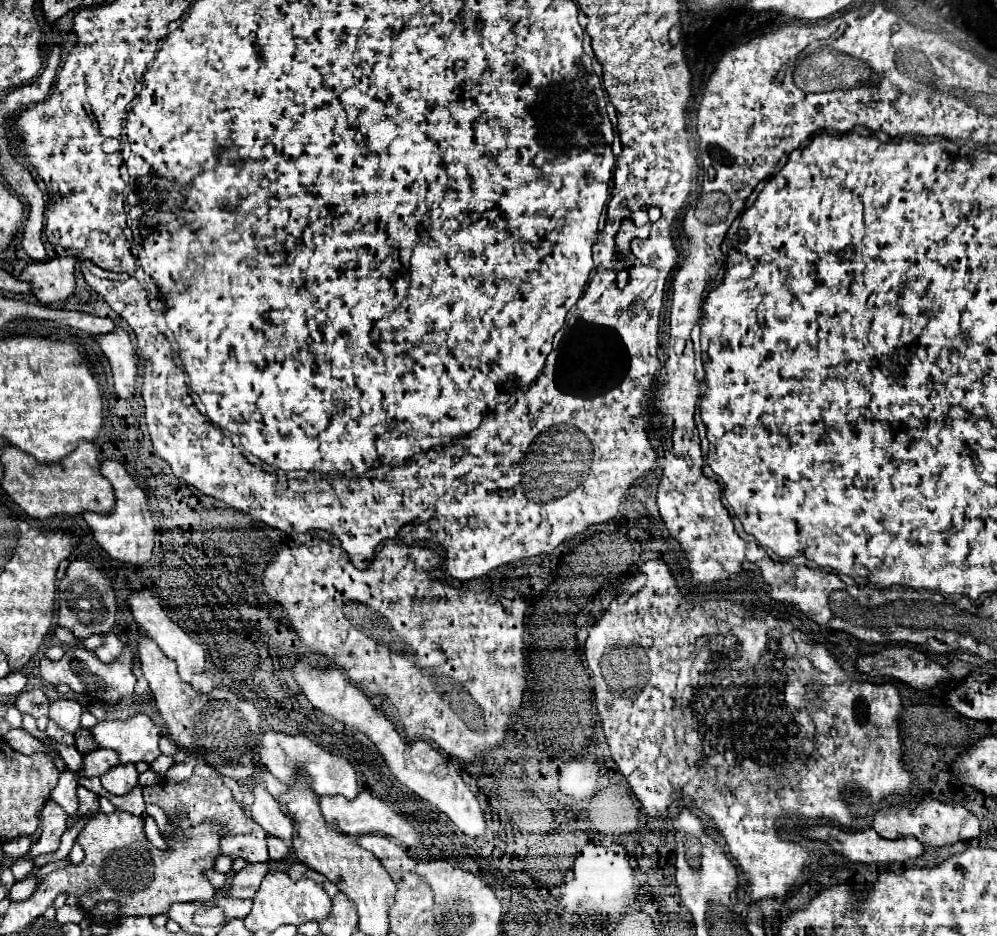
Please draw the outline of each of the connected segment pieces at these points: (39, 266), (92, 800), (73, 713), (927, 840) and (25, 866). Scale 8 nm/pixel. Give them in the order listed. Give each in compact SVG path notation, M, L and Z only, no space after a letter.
M55 257L45 263L31 263L23 269L19 279L29 281L35 297L43 303L65 301L75 295L75 257Z
M79 785L77 787L77 797L79 797L79 813L95 811L95 807L99 803L99 797L93 791L89 791L83 785Z
M53 699L49 705L49 719L57 723L57 727L75 733L79 727L79 717L81 717L81 705L73 699Z
M923 797L921 803L909 811L909 809L899 809L899 807L891 807L891 809L883 809L875 815L873 821L873 829L885 837L885 839L899 839L899 837L917 837L925 847L945 847L945 845L953 845L959 841L969 841L981 835L981 825L979 819L963 809L963 807L951 807L945 803L939 803L935 799Z
M18 859L10 869L17 881L19 881L19 879L25 879L25 877L33 871L33 861L29 861L29 859Z

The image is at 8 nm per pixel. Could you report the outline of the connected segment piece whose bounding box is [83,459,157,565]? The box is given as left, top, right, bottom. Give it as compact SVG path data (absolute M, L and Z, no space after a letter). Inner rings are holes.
M103 461L101 473L111 481L117 497L115 511L111 515L97 515L97 513L83 513L83 519L93 531L93 537L97 543L109 553L109 557L121 561L121 563L133 563L141 565L147 563L153 557L153 545L155 545L155 523L147 505L147 495L135 481L135 477L125 471L125 467L119 461Z

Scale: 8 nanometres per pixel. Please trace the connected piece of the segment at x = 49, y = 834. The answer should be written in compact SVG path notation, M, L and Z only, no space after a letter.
M47 801L43 811L41 811L41 839L29 849L31 857L43 855L43 853L51 853L57 851L59 847L59 839L67 829L67 813L55 803L55 801Z

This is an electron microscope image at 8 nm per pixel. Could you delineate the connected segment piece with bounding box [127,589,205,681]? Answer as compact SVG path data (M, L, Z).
M147 589L131 591L129 597L127 597L127 605L129 605L137 625L147 633L147 637L151 637L161 647L161 651L179 665L179 675L183 677L183 681L191 681L193 671L203 671L203 667L205 667L205 651L203 651L203 647L197 645L177 623L173 623L167 617L161 603Z

